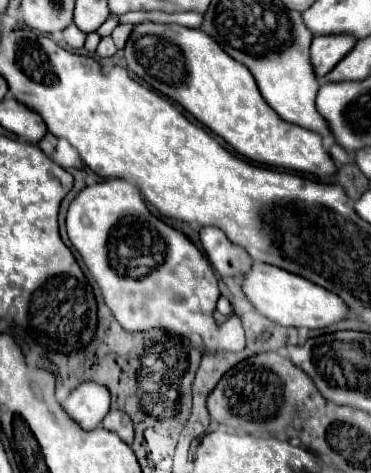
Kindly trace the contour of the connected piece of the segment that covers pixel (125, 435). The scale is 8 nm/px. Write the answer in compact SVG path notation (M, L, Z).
M111 409L107 413L107 417L103 419L103 427L109 431L115 431L127 445L131 445L133 441L133 425L131 425L131 417L119 409Z

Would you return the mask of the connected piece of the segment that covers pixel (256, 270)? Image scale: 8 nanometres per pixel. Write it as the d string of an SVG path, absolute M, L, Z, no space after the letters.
M253 263L251 273L245 275L243 293L253 303L253 307L263 313L267 319L285 325L285 327L305 327L305 329L323 329L335 325L337 321L349 315L343 299L319 285L311 285L311 281L303 277L295 277L285 269L275 269L273 265Z

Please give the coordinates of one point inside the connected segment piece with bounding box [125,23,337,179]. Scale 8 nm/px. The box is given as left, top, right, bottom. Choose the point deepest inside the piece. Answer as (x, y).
(184, 64)

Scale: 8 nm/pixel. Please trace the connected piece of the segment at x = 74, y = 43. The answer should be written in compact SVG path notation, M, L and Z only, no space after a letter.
M71 23L65 31L63 31L63 39L65 39L65 43L69 45L69 47L73 47L73 49L81 49L83 47L83 43L85 43L85 33L79 33L79 29Z

